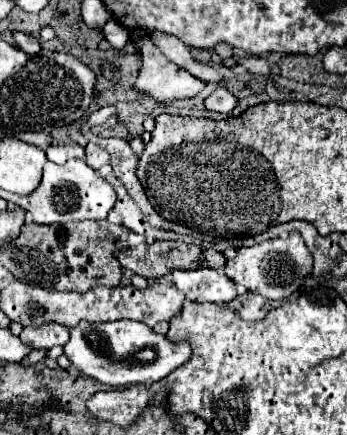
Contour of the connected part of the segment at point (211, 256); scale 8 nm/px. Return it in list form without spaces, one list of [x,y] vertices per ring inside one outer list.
[[[182,240],[140,244],[138,248],[128,248],[124,252],[116,252],[116,258],[120,260],[120,264],[124,264],[124,268],[132,270],[134,274],[138,274],[138,276],[142,276],[146,280],[158,280],[158,278],[162,278],[164,274],[168,274],[172,270],[192,270],[196,266],[220,270],[226,264],[226,258],[218,250],[214,250],[214,248],[204,250],[200,246],[192,246],[192,244],[186,244]]]

